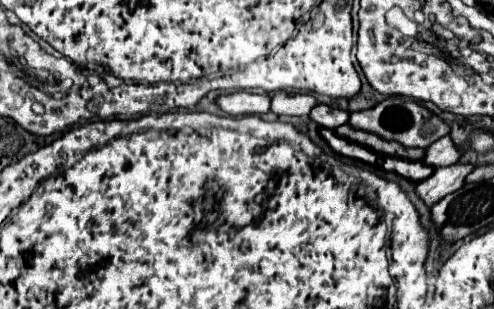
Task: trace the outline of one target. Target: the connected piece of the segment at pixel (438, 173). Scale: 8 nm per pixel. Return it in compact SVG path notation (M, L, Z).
M452 164L452 166L436 168L428 180L418 182L416 192L428 206L434 206L444 196L462 188L466 184L466 176L472 170L474 170L474 164Z

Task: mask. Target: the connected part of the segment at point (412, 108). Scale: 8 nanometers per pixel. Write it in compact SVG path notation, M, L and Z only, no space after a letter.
M386 98L370 110L352 112L350 124L354 128L374 132L384 140L396 140L396 142L404 144L406 148L412 148L412 146L414 148L428 148L430 144L434 144L442 136L450 134L450 126L440 116L436 116L428 108L424 108L412 100L404 100L404 98Z

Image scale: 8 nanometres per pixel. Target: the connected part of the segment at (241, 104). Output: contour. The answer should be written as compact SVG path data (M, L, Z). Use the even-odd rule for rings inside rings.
M236 92L218 98L218 106L230 116L242 114L266 114L270 112L270 96L254 92Z

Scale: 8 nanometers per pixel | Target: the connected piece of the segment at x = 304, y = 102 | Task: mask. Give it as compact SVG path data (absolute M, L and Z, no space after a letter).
M278 92L272 96L272 112L282 116L308 116L310 110L318 104L318 100L310 94L298 94L298 92Z

